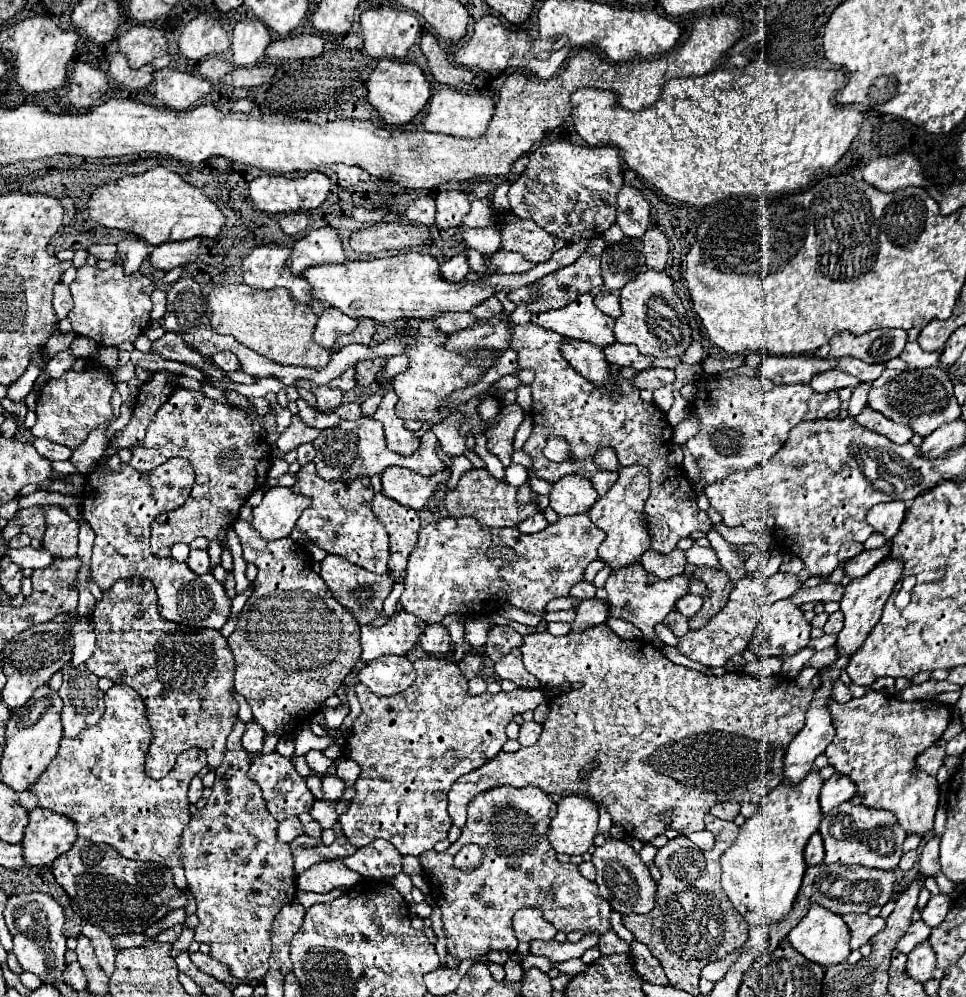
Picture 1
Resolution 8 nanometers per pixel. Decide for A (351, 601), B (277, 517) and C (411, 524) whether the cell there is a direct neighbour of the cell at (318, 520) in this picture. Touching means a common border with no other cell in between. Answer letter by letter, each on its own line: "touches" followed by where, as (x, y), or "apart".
A: touches (357, 565)
B: touches (304, 509)
C: touches (384, 530)

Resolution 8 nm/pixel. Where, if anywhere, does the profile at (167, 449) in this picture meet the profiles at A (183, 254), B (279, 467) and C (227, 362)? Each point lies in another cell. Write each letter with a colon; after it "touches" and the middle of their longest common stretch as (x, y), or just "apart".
A: apart
B: touches (269, 468)
C: apart

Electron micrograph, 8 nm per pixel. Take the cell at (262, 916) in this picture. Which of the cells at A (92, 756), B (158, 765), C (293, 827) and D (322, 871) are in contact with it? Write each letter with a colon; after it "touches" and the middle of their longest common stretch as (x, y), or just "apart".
A: touches (180, 853)
B: touches (226, 743)
C: touches (276, 836)
D: touches (296, 882)

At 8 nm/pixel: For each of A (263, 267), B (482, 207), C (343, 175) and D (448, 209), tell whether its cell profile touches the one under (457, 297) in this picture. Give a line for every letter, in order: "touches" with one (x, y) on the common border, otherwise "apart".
A: touches (308, 286)
B: apart
C: apart
D: apart

